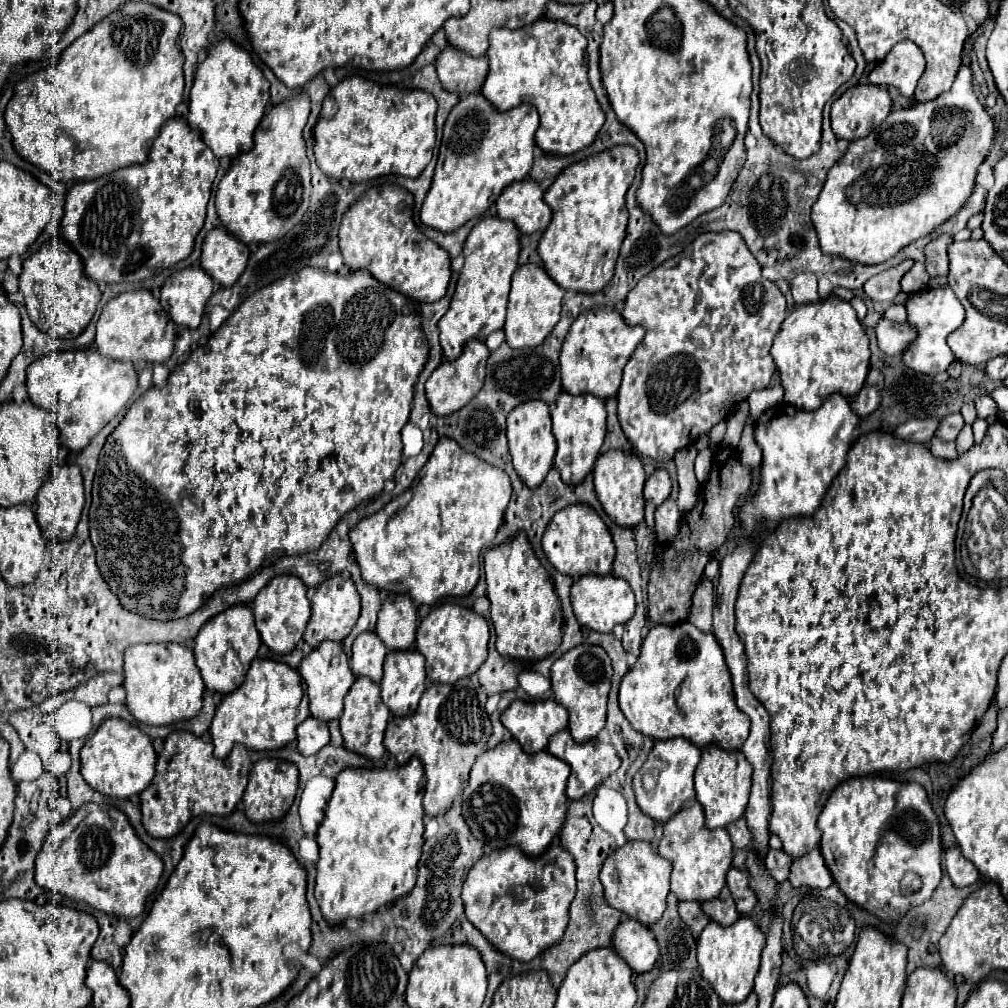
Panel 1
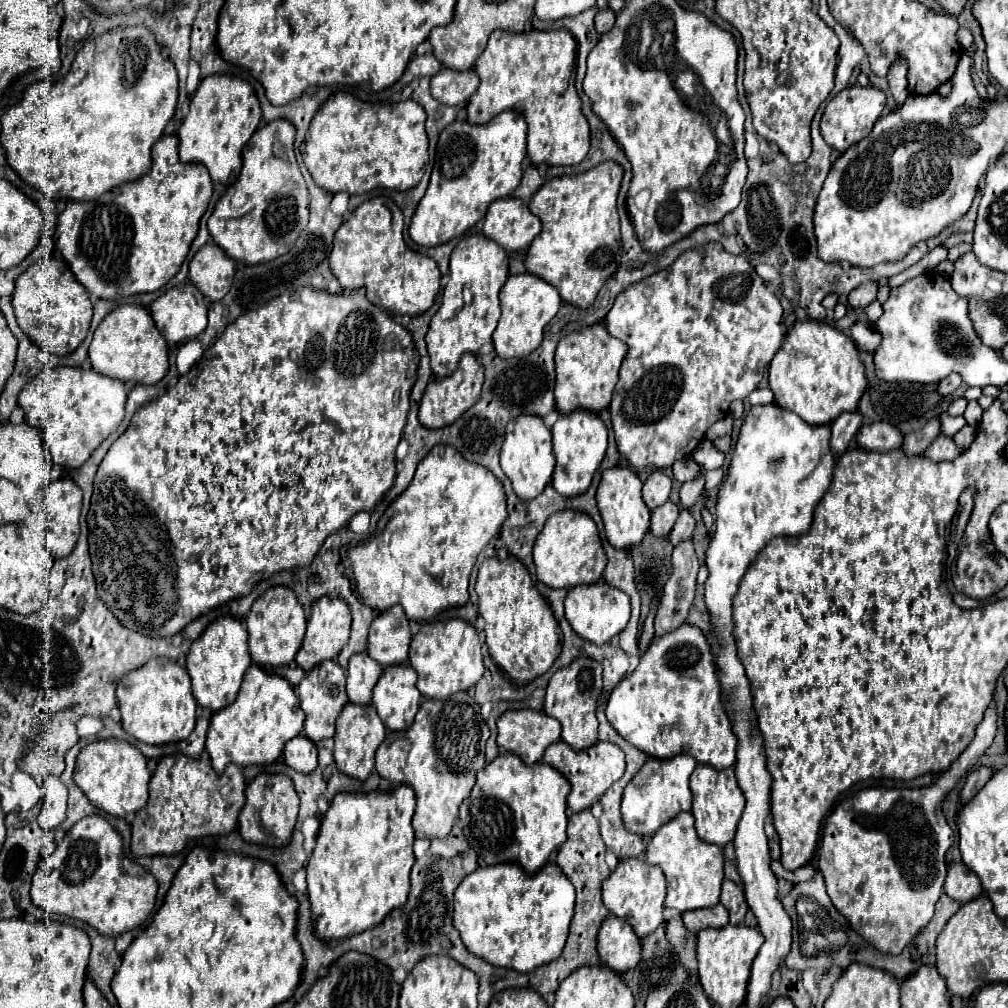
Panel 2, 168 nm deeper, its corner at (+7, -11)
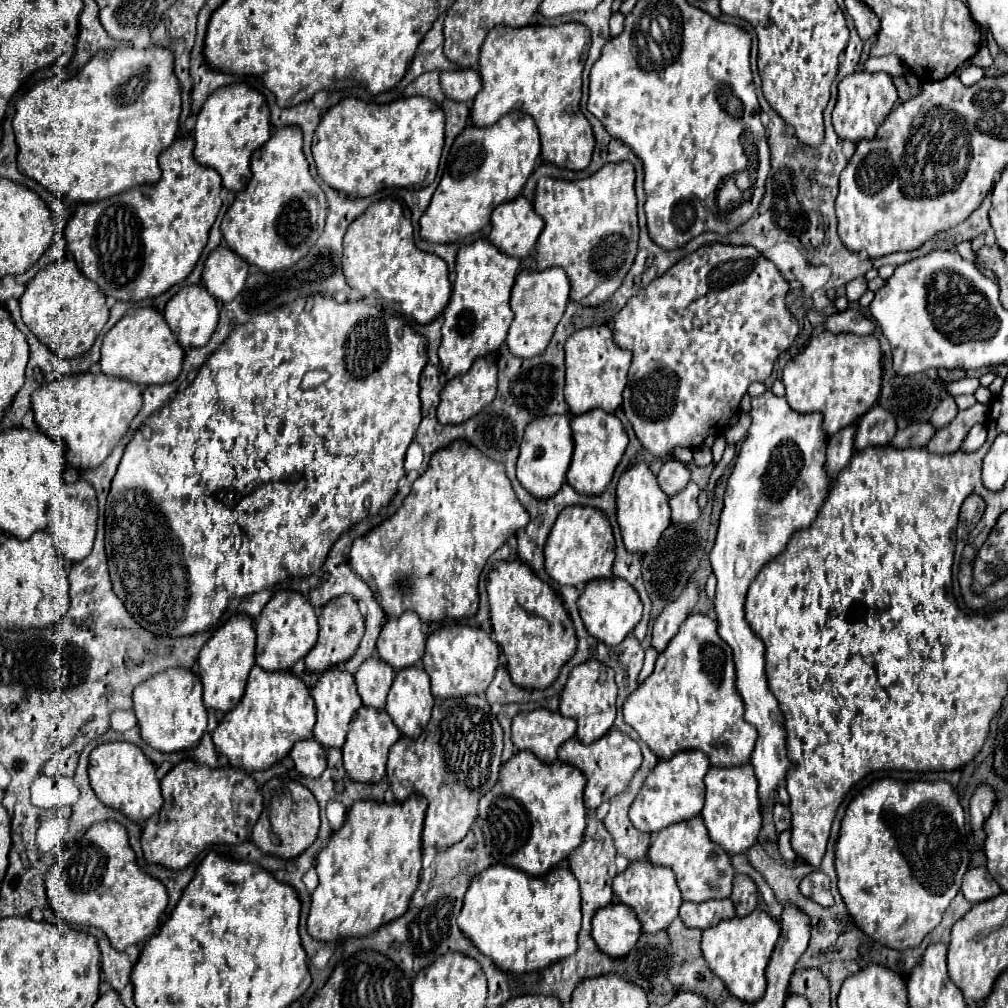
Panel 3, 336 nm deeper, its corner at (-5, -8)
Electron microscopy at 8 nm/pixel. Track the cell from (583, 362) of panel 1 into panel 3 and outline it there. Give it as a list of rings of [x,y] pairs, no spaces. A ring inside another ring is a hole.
[[[596,325],[572,333],[564,345],[566,353],[566,403],[572,415],[582,415],[590,409],[604,409],[614,413],[622,405],[622,391],[626,387],[626,375],[632,361],[632,353],[620,349],[612,341],[608,325]]]

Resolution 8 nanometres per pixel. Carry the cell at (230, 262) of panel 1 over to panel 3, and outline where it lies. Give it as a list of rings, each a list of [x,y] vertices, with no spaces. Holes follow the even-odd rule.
[[[228,247],[212,251],[204,263],[202,283],[208,293],[222,303],[232,301],[244,287],[248,277],[248,263],[232,253]]]

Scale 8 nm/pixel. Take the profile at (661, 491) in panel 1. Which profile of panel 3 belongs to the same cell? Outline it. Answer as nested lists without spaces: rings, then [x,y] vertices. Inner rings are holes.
[[[666,461],[658,473],[658,483],[668,497],[682,491],[688,485],[688,481],[690,481],[690,469],[688,463],[682,461]]]

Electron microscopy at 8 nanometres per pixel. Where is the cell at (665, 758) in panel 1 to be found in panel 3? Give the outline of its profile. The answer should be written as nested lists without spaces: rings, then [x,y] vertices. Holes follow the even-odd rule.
[[[680,751],[672,759],[658,761],[656,769],[644,781],[636,801],[630,809],[630,821],[636,829],[646,833],[658,833],[660,829],[698,817],[704,807],[704,775],[710,769],[710,761],[700,751]]]

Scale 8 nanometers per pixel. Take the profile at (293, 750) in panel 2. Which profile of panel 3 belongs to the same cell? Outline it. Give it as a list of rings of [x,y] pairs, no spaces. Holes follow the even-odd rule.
[[[316,739],[298,741],[292,747],[290,757],[294,759],[296,771],[306,777],[320,777],[322,771],[326,769],[326,753]]]

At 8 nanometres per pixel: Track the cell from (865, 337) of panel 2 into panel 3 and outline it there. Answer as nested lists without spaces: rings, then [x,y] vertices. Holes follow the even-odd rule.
[[[846,309],[826,317],[824,329],[832,333],[854,333],[854,335],[868,335],[874,331],[874,323],[862,315],[858,309]]]

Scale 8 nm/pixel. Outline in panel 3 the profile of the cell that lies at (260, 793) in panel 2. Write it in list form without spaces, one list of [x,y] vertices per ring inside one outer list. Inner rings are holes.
[[[282,777],[270,779],[262,787],[262,795],[264,795],[264,811],[252,829],[252,843],[268,855],[276,855],[282,859],[298,857],[318,837],[320,809],[314,795],[304,785]]]

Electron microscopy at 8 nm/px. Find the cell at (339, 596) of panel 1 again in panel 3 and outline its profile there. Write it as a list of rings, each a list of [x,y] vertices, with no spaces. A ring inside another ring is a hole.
[[[342,595],[336,597],[332,601],[328,601],[318,617],[318,625],[320,625],[320,633],[318,633],[318,641],[312,647],[312,651],[308,653],[308,657],[304,659],[306,669],[312,673],[324,673],[328,667],[346,663],[348,659],[352,659],[352,655],[356,653],[362,635],[364,635],[364,617],[356,605],[356,601],[350,595]]]

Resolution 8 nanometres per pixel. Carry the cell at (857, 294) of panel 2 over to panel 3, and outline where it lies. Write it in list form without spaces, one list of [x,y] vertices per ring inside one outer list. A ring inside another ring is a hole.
[[[856,277],[856,279],[848,281],[846,283],[846,297],[848,297],[848,301],[858,301],[864,295],[866,289],[868,289],[866,287],[866,277]]]

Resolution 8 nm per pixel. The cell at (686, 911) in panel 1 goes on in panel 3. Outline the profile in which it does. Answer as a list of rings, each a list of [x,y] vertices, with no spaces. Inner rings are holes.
[[[674,919],[668,929],[668,939],[670,939],[670,947],[672,947],[672,969],[668,969],[668,979],[670,983],[678,989],[678,991],[692,991],[692,993],[698,993],[702,995],[708,1003],[716,1003],[718,997],[722,995],[722,991],[726,989],[724,983],[720,981],[720,977],[716,977],[704,957],[702,957],[702,951],[700,951],[700,939],[702,939],[702,931],[700,929],[690,929],[686,927],[680,919]]]

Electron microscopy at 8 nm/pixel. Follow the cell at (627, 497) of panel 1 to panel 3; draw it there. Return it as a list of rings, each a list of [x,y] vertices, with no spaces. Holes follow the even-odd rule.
[[[636,463],[622,473],[616,489],[616,507],[618,507],[618,525],[626,549],[638,555],[650,553],[658,545],[664,529],[670,525],[670,505],[668,495],[664,495],[656,475],[650,471],[646,463]]]

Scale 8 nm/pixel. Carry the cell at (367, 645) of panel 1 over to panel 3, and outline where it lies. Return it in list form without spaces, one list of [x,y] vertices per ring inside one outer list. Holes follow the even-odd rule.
[[[372,657],[358,667],[354,679],[364,705],[384,711],[386,695],[394,681],[394,669],[390,665],[384,665],[378,657]]]

